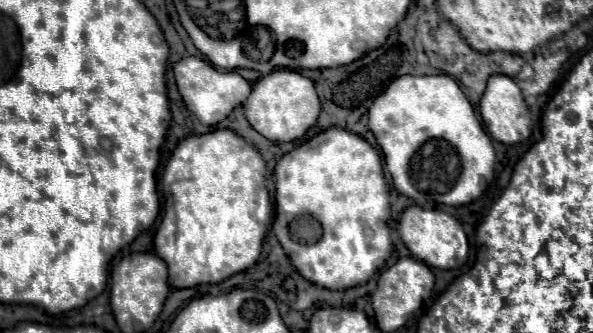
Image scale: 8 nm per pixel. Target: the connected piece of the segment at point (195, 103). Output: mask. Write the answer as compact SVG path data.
M182 57L174 65L174 75L176 75L176 83L178 83L178 89L184 97L186 107L204 125L214 125L214 123L222 121L236 105L242 105L244 99L252 91L250 83L244 77L240 77L236 71L220 71L198 57Z

